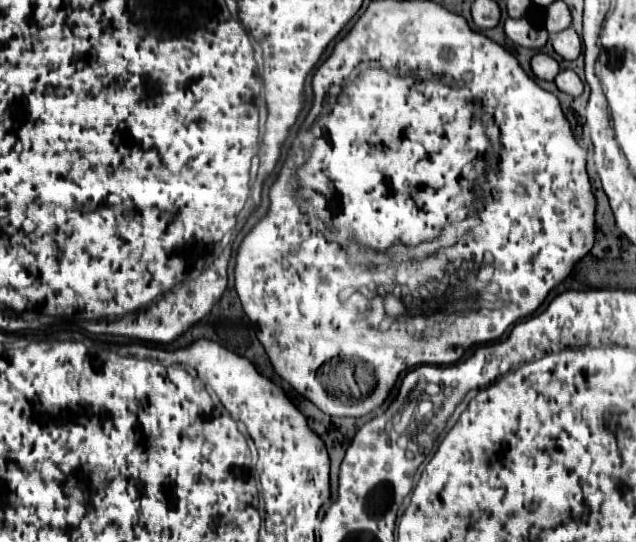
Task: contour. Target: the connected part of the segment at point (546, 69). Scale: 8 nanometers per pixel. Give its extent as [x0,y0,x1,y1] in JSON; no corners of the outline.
[531,53,559,81]

